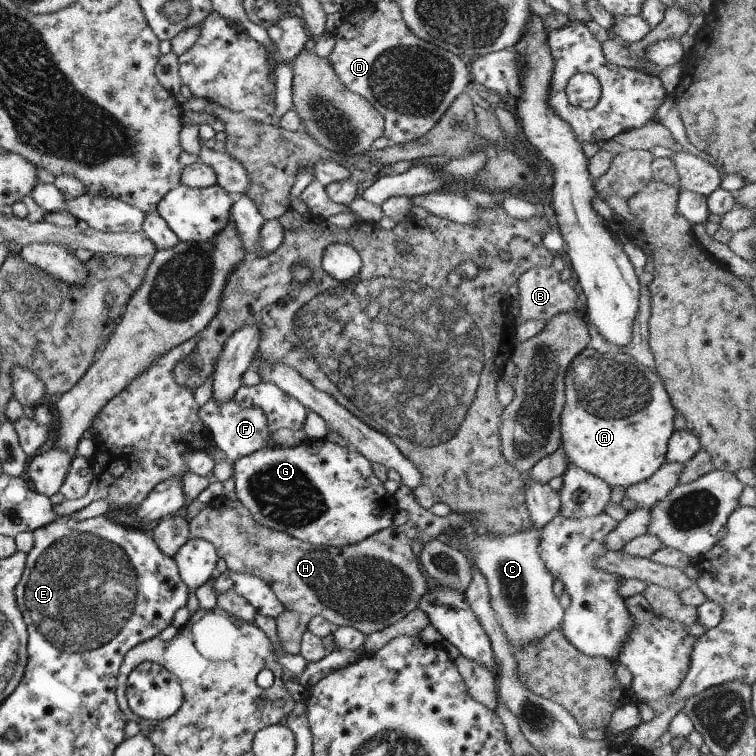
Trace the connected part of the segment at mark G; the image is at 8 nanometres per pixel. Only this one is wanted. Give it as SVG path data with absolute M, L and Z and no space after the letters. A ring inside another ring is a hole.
M327 439L321 440L303 440L297 446L291 446L287 448L280 448L270 444L269 447L261 447L255 452L248 454L247 456L238 458L233 462L233 482L234 491L237 500L243 504L243 506L251 513L252 519L263 525L264 527L273 529L274 531L281 531L287 533L289 536L295 537L301 542L308 542L314 547L322 546L334 546L341 548L342 546L352 545L367 537L370 537L375 532L386 529L388 526L392 525L393 515L398 511L397 502L395 499L383 489L382 482L379 481L373 473L371 473L371 463L364 457L361 456L355 449L347 446L341 447L336 443L327 441Z

